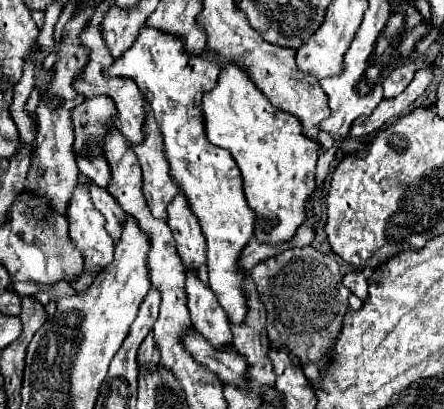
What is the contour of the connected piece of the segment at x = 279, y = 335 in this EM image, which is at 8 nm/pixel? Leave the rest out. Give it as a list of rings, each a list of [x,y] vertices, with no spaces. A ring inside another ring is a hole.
[[[312,246],[292,248],[288,252],[280,252],[274,258],[268,258],[266,262],[260,262],[256,268],[250,270],[250,276],[254,278],[260,300],[266,306],[266,312],[268,312],[268,326],[266,328],[268,328],[270,342],[286,346],[302,362],[310,360],[318,368],[324,368],[328,364],[328,350],[334,346],[336,336],[342,328],[342,320],[344,320],[344,314],[348,310],[348,296],[352,294],[342,284],[342,274],[338,270],[336,260],[332,256],[326,256],[318,250],[314,250]]]

